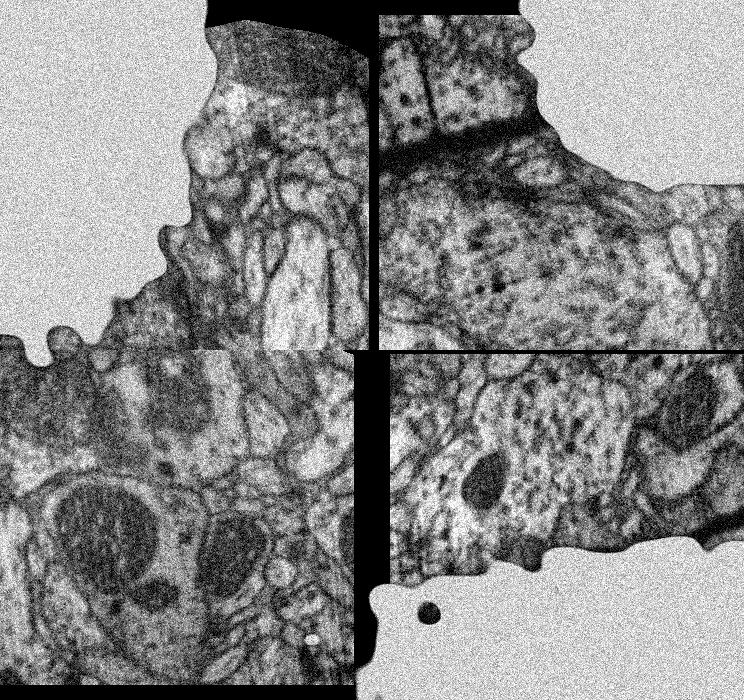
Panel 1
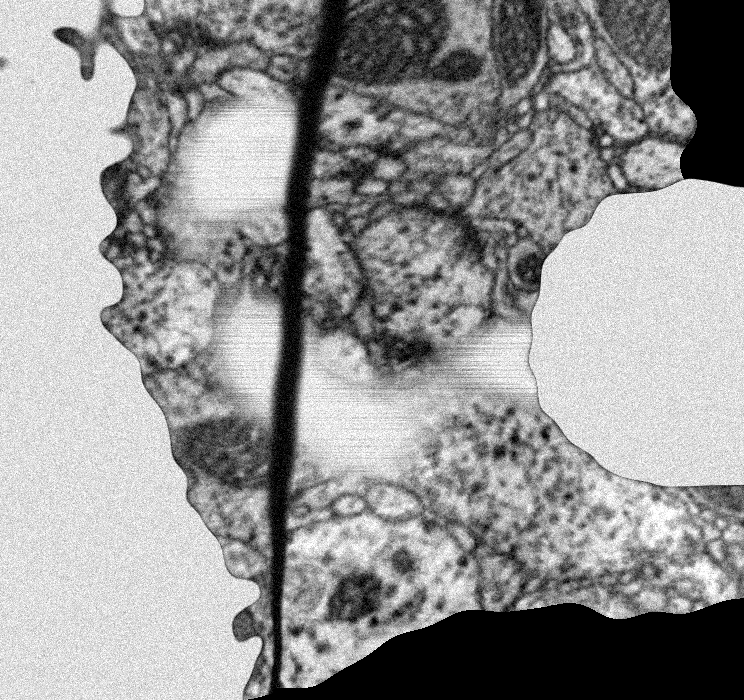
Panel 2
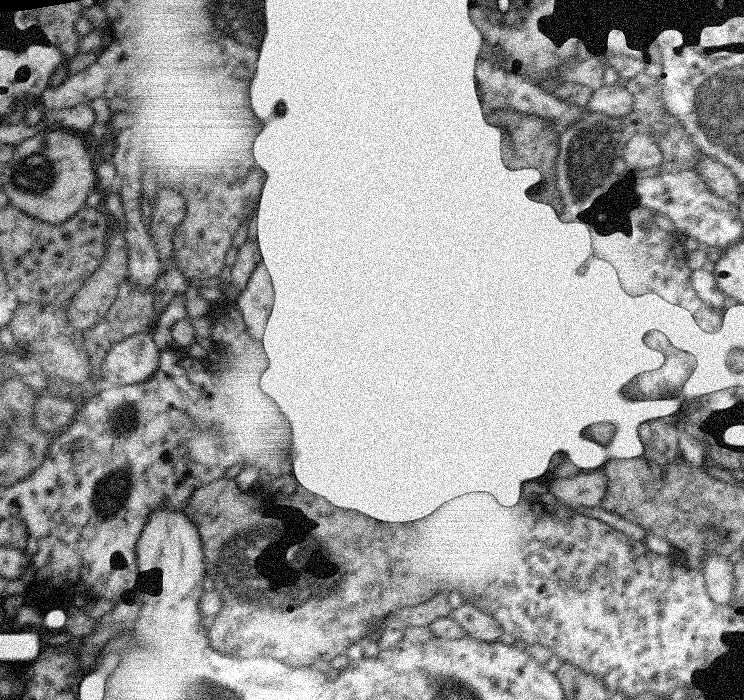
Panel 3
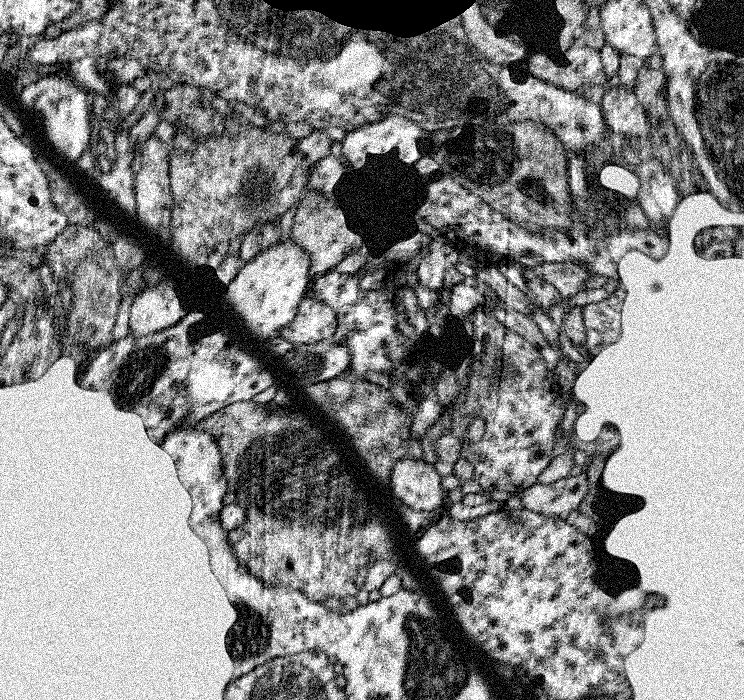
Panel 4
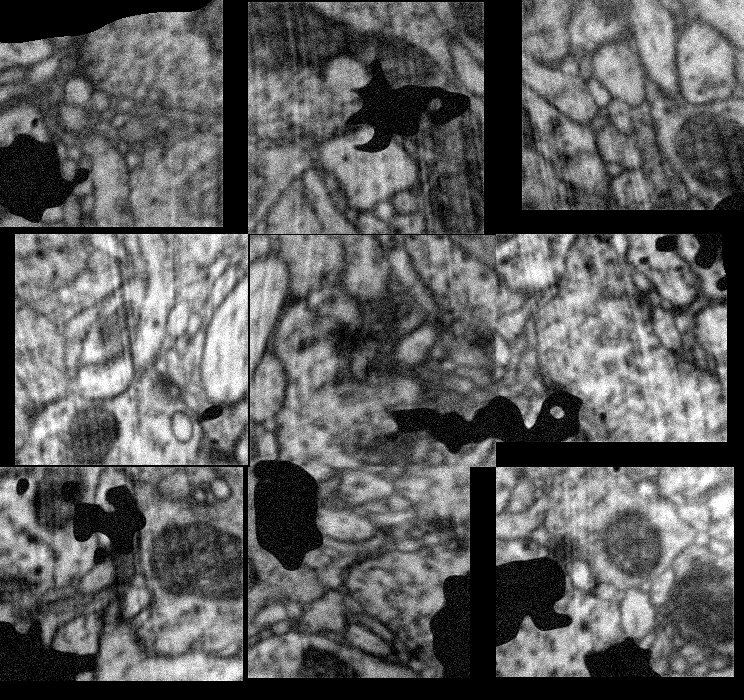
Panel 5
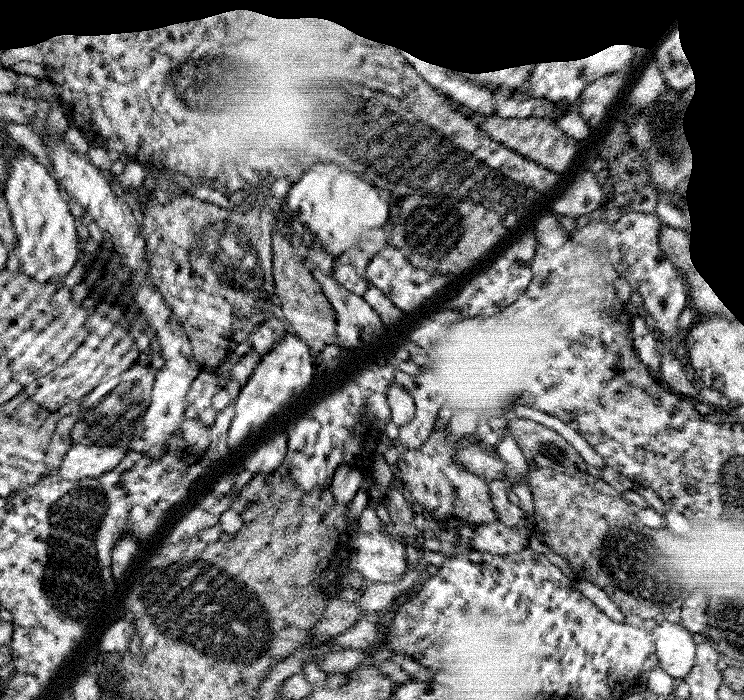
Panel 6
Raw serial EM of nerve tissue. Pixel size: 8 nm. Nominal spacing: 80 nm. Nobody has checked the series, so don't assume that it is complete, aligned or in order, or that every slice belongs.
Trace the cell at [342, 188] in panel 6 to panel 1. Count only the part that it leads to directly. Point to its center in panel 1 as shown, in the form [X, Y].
[13, 674]

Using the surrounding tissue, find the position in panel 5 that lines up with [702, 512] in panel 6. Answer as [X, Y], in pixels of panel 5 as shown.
[705, 482]

